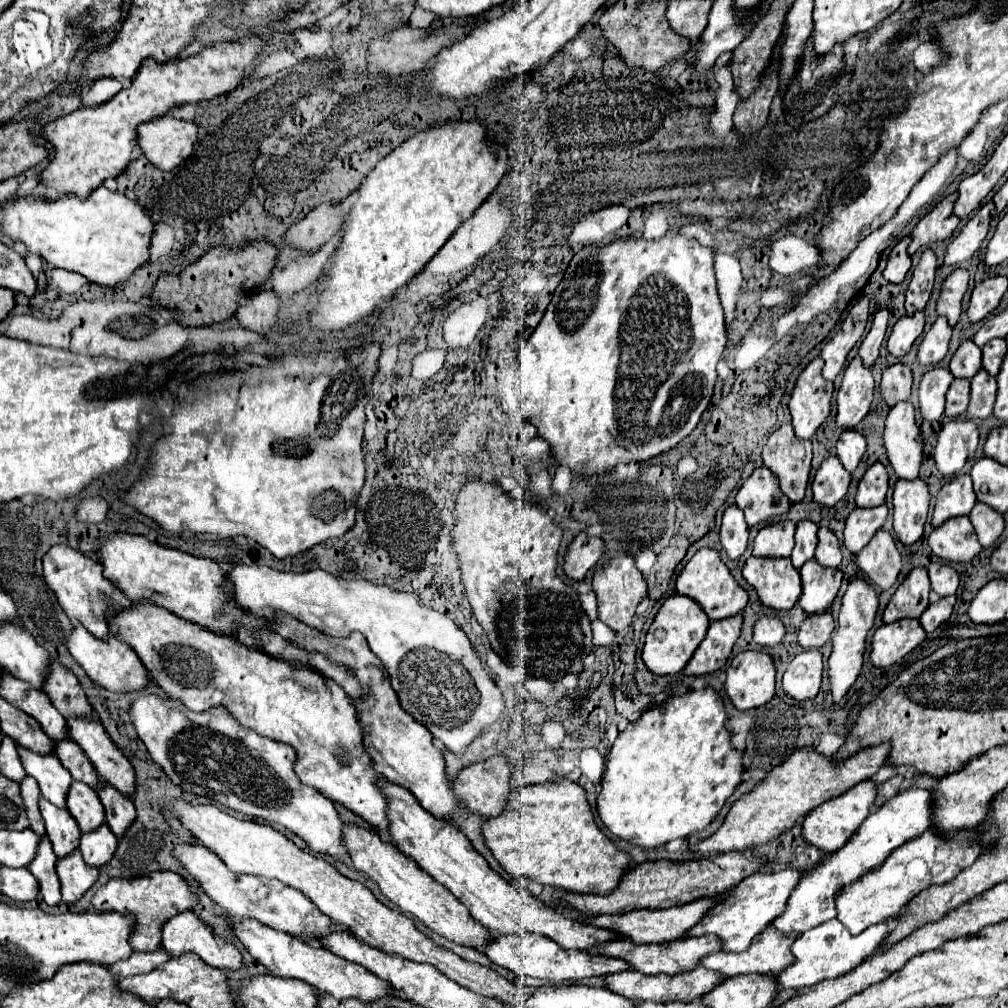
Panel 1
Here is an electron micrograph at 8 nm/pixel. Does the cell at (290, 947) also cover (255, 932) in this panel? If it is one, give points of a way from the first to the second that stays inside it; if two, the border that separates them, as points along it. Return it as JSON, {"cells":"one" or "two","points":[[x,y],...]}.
{"cells":"one","points":[[273,940]]}

